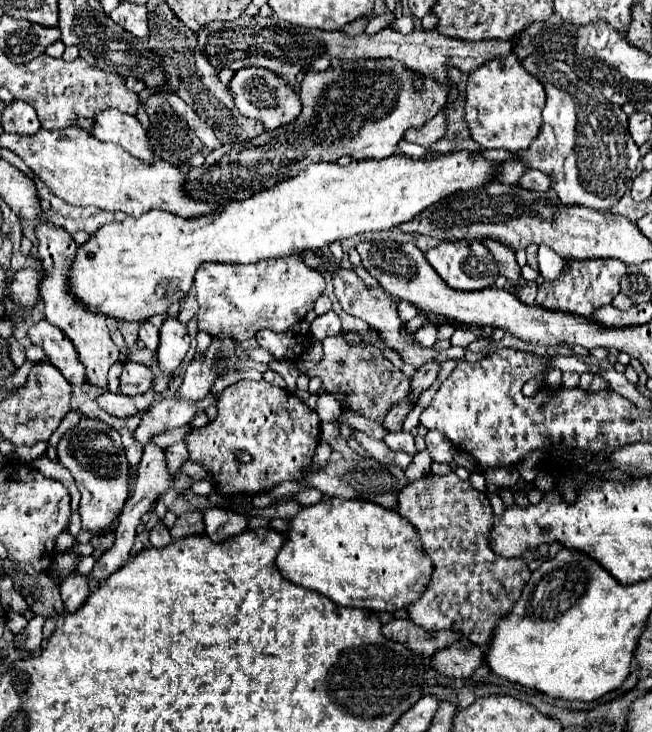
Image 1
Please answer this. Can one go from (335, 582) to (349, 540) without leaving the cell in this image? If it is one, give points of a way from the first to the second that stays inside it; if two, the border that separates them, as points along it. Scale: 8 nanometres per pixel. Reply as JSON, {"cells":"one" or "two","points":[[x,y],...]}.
{"cells":"one","points":[[332,572],[335,551],[335,537]]}

